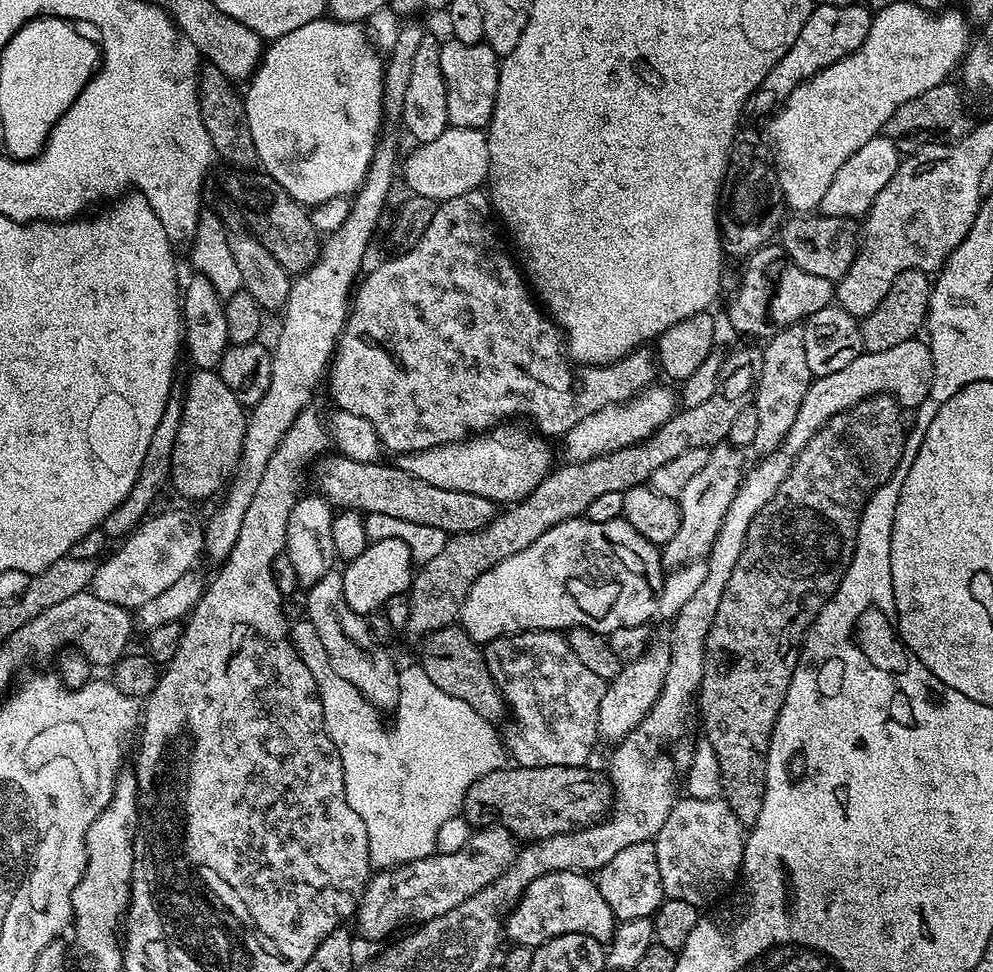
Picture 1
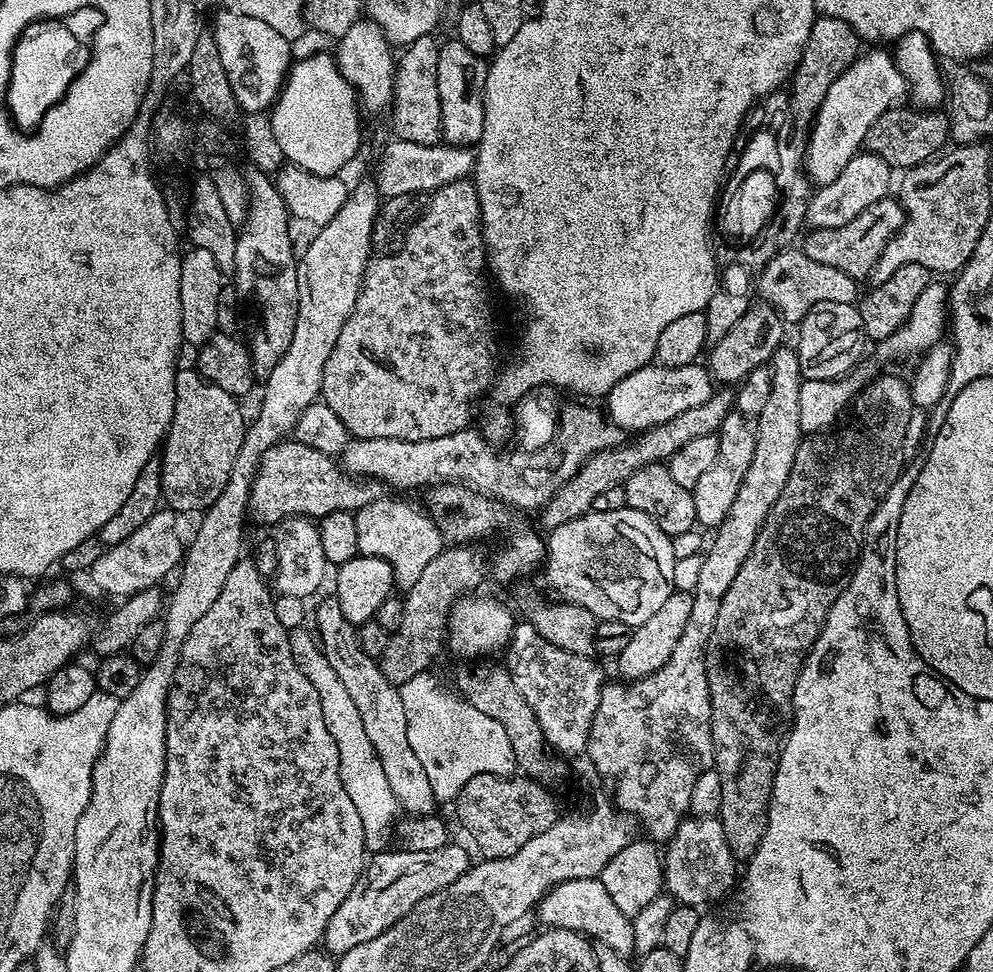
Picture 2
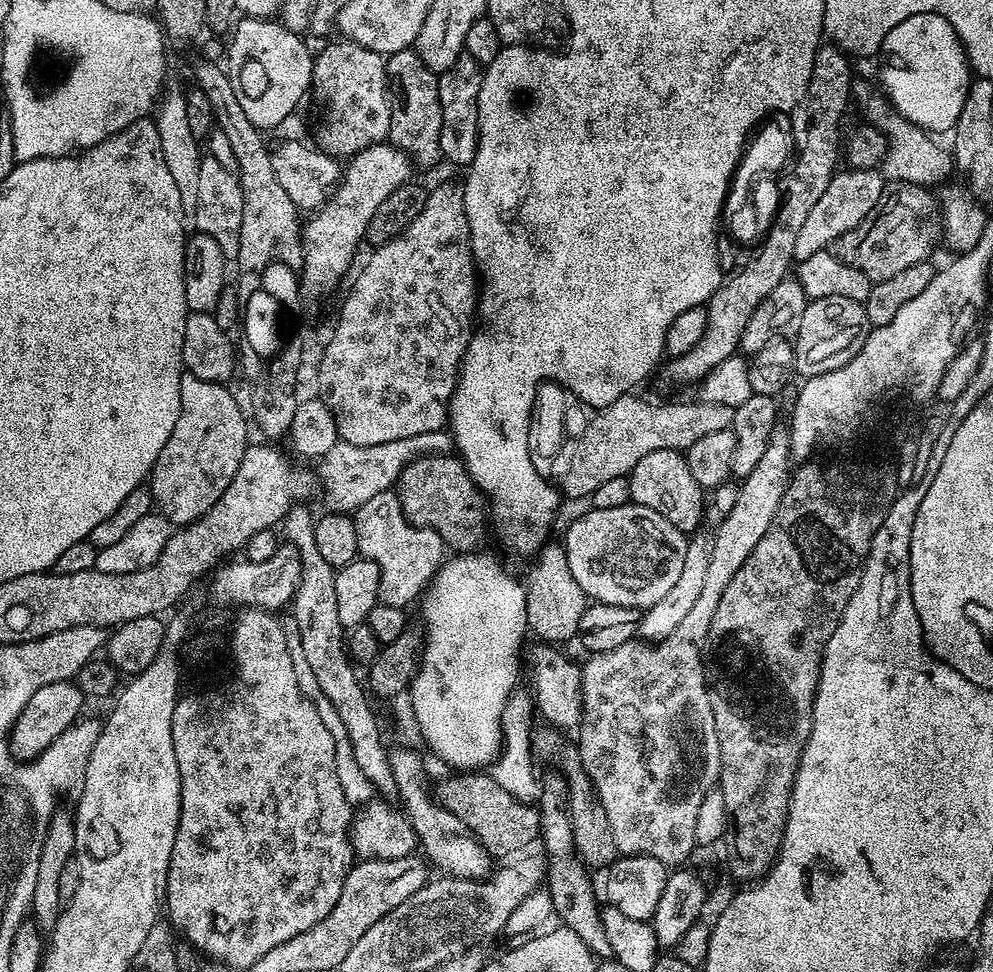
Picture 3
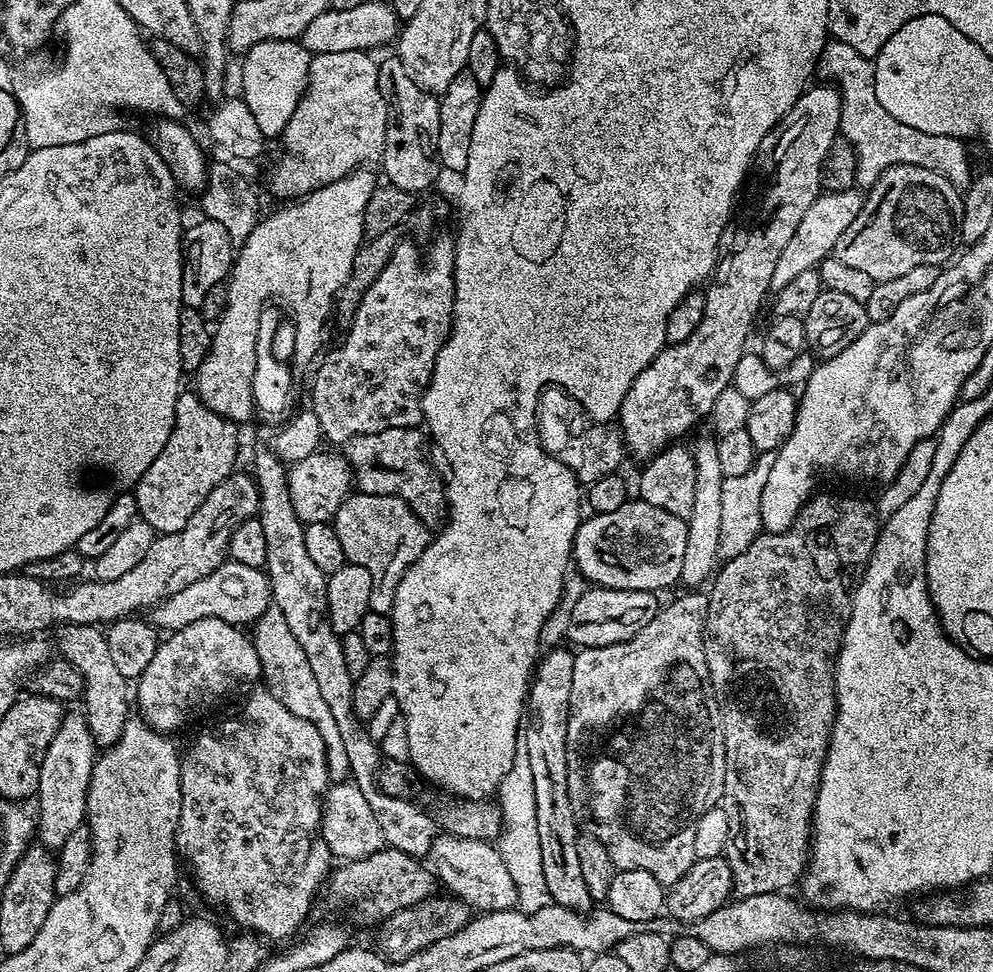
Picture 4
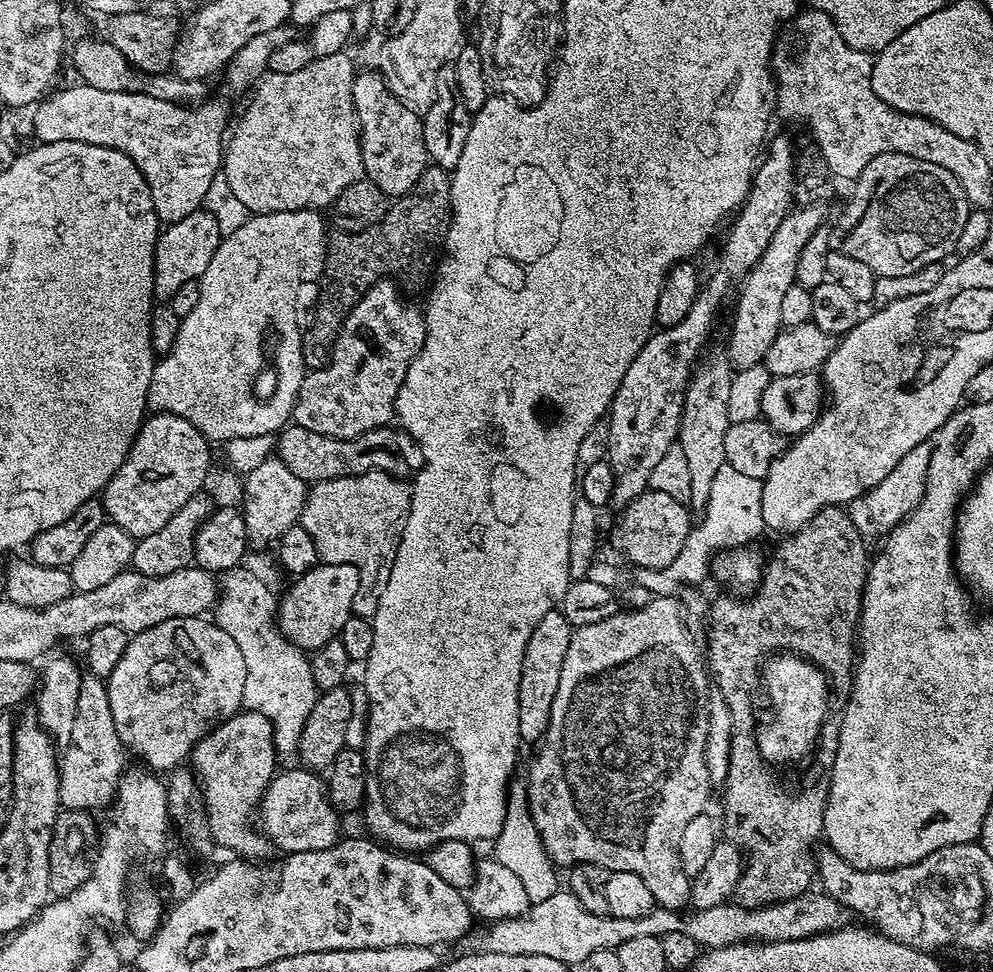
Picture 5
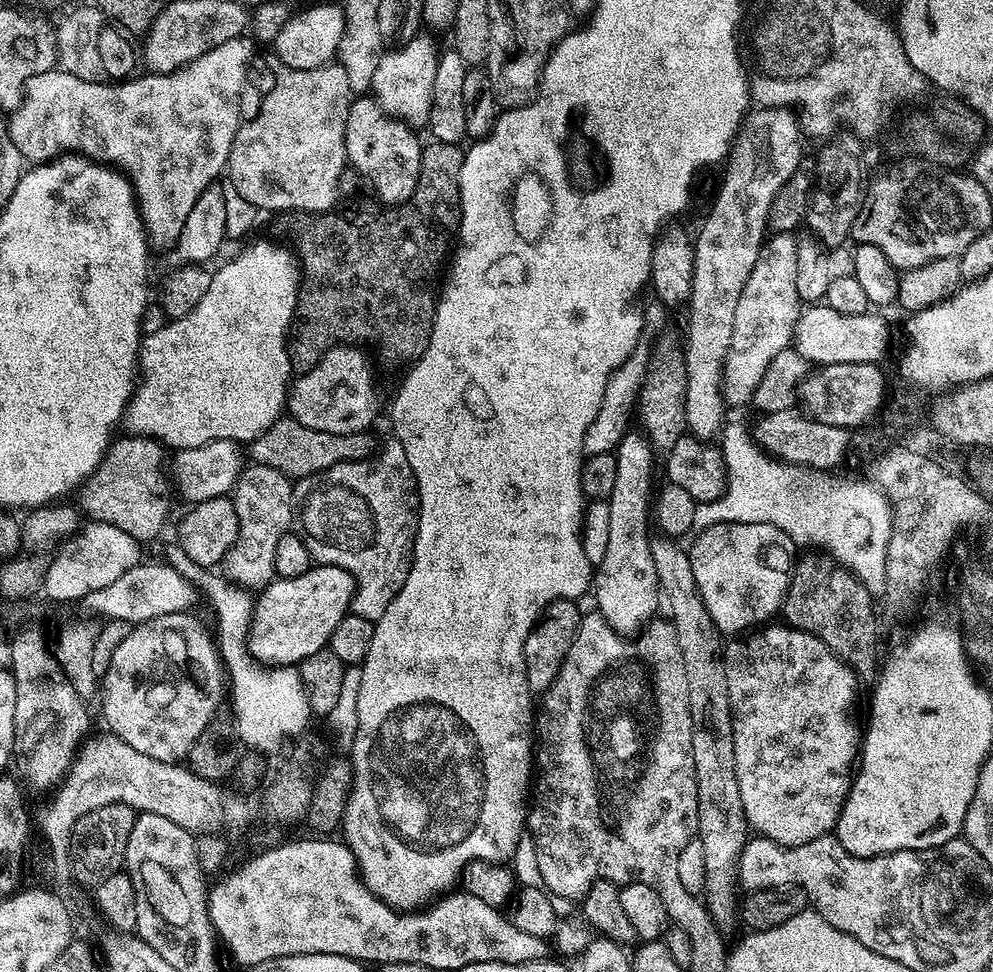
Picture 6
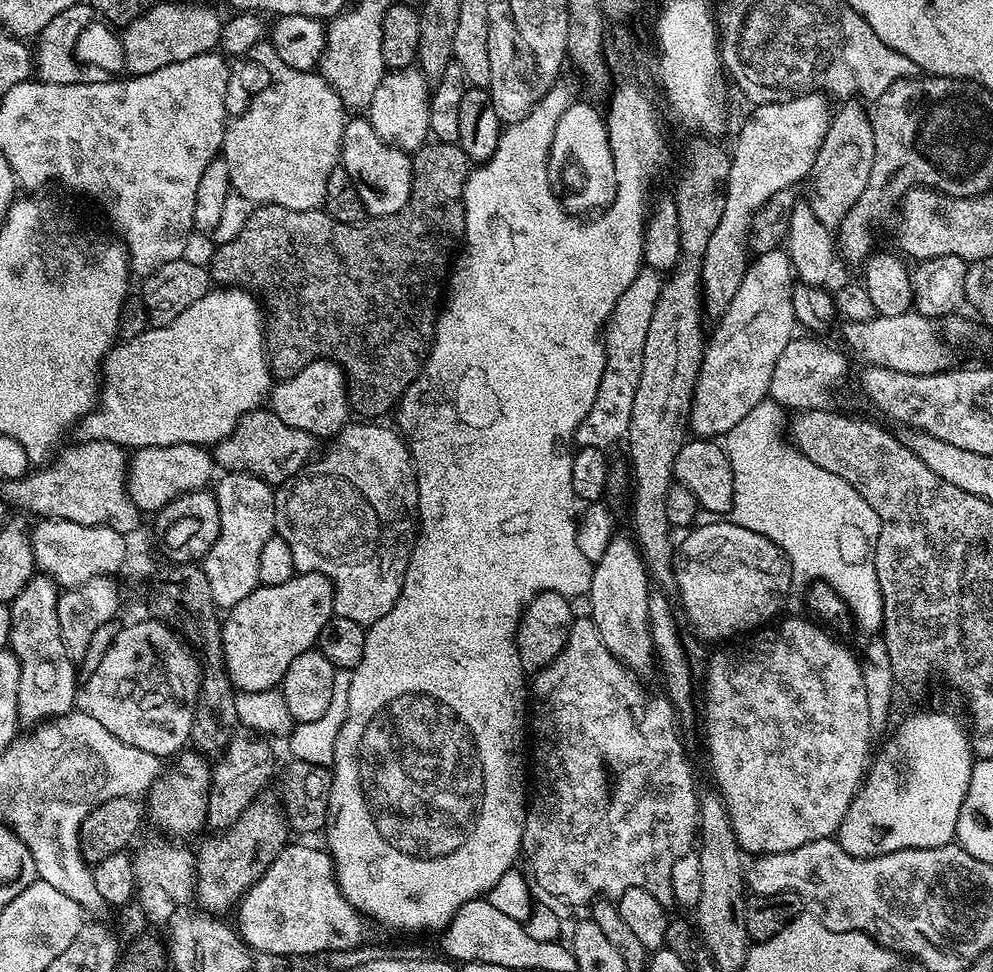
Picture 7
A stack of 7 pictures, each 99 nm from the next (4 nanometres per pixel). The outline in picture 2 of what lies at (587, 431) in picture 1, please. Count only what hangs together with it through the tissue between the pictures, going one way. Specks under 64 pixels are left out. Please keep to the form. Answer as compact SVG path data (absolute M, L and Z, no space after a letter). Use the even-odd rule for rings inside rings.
M650 363L627 375L622 382L616 383L606 397L606 414L609 420L625 432L639 433L656 427L686 410L692 410L708 402L716 391L715 383L707 367L701 363L687 364L682 367L662 367Z

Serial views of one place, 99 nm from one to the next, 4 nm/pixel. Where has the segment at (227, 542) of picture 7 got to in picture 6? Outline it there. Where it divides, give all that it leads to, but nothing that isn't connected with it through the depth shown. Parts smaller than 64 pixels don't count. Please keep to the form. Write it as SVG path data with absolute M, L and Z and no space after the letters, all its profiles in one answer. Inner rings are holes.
M249 463L241 472L230 499L240 519L238 538L222 561L223 575L250 590L263 590L276 576L274 550L278 550L278 538L294 524L292 507L293 481L283 472L265 464Z

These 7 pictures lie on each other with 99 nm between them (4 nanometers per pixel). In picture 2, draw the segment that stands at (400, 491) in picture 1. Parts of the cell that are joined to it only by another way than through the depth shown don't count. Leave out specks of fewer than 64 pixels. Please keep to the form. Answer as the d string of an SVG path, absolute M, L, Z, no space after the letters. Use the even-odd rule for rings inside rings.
M284 438L279 444L270 446L270 450L262 458L250 490L248 511L253 521L256 519L260 524L276 526L291 516L319 518L335 512L355 514L362 506L370 506L370 502L381 499L385 492L385 485L381 481L350 476L333 457L322 454L322 450L314 450L314 446L306 446L295 438Z

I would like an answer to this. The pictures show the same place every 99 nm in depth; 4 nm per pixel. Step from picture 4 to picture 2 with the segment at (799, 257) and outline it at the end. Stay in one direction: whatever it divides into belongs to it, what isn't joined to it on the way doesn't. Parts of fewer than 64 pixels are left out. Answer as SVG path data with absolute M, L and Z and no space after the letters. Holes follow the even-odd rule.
M862 150L857 156L850 158L850 162L846 162L842 174L838 174L834 182L821 184L811 193L806 217L807 227L813 229L846 226L846 222L858 218L858 214L866 210L866 206L874 206L874 202L885 199L889 195L888 187L891 184L893 187L894 169L873 152Z

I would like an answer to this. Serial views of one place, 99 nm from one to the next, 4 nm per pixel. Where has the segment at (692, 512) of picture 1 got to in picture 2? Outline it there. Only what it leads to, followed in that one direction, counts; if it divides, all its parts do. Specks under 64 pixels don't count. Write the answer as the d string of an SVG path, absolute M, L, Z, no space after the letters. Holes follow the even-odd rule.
M731 411L722 422L718 435L718 458L716 464L698 478L698 482L690 489L694 498L694 510L696 511L697 525L705 524L709 530L719 528L720 524L730 514L730 506L734 498L738 498L738 490L746 478L746 470L750 470L750 462L754 462L754 450L756 449L756 426L749 417L741 412Z

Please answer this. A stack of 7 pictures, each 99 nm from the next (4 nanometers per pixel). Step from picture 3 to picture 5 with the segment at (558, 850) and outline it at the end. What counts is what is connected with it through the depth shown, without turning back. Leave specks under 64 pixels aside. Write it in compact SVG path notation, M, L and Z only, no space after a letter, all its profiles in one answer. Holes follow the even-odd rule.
M553 610L534 626L534 634L530 634L530 642L524 655L524 670L520 679L520 739L543 741L548 723L551 720L554 698L558 694L559 683L562 682L562 666L566 662L566 652L570 650L570 638L574 626L564 616L563 611Z

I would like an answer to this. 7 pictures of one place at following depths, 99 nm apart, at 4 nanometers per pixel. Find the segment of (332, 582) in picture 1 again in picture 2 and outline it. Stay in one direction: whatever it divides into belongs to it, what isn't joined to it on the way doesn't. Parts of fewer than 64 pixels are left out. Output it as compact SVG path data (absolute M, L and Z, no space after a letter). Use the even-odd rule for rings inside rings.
M328 598L317 606L314 632L324 650L326 662L330 662L330 670L338 674L338 682L346 686L347 693L354 700L355 709L362 716L363 729L381 760L383 773L401 809L405 813L408 811L408 816L412 818L433 815L437 811L438 801L430 786L430 778L426 778L426 766L418 762L418 754L414 754L414 746L410 746L408 708L402 702L399 687L390 683L386 674L382 674L379 659L370 657L362 650L357 625L346 622L342 606L338 606L335 598Z

